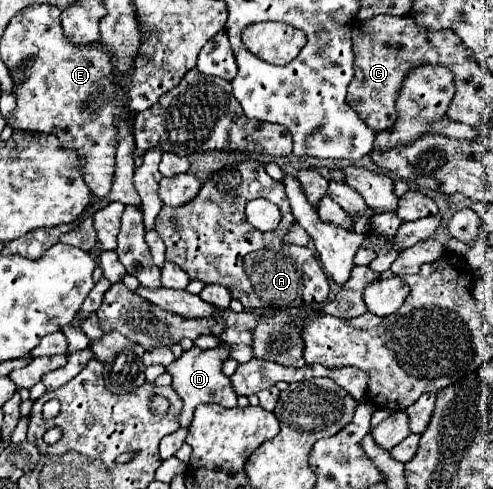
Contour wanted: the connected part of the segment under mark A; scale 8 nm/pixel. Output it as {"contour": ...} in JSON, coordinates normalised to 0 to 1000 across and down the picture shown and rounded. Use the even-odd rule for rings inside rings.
{"contour":[[[493,327],[481,331],[473,344],[456,344],[456,348],[440,348],[400,393],[400,405],[391,405],[391,413],[363,421],[359,429],[347,425],[347,446],[355,446],[367,462],[363,479],[339,479],[339,421],[327,425],[327,438],[318,442],[318,462],[314,470],[323,474],[327,491],[339,503],[339,519],[335,528],[343,536],[363,540],[379,564],[387,573],[408,573],[416,581],[452,581],[469,593],[469,605],[477,613],[485,613],[501,634],[513,630],[615,630],[627,622],[643,622],[655,618],[667,601],[667,581],[663,581],[663,564],[655,556],[655,548],[647,544],[651,536],[643,532],[643,519],[627,507],[606,507],[598,499],[578,499],[578,479],[586,474],[586,466],[594,462],[598,446],[590,438],[574,376],[554,368],[542,352],[538,339],[521,327]],[[513,405],[542,405],[546,413],[558,413],[570,425],[574,450],[566,458],[566,466],[558,474],[529,474],[521,466],[513,466],[509,458],[501,458],[497,450],[497,417]]]}

